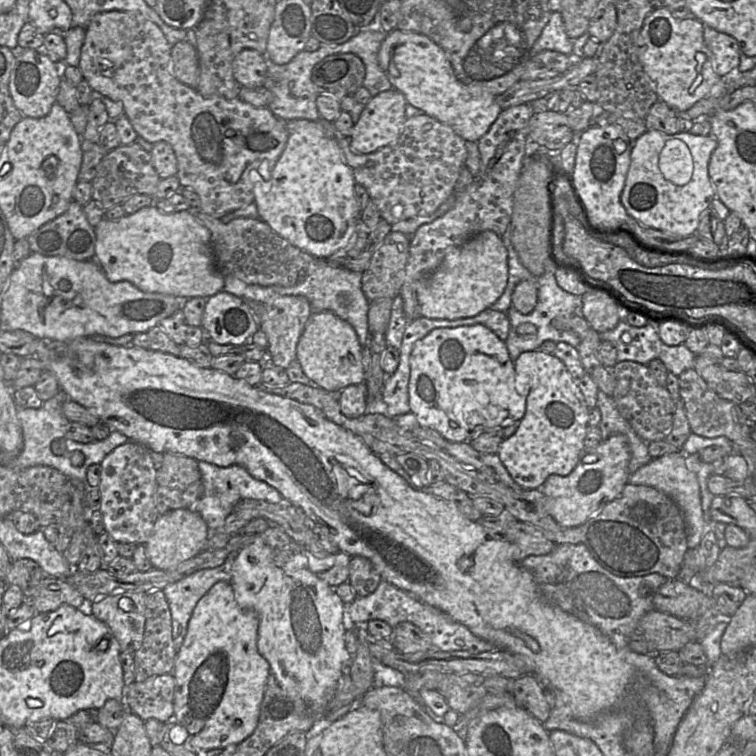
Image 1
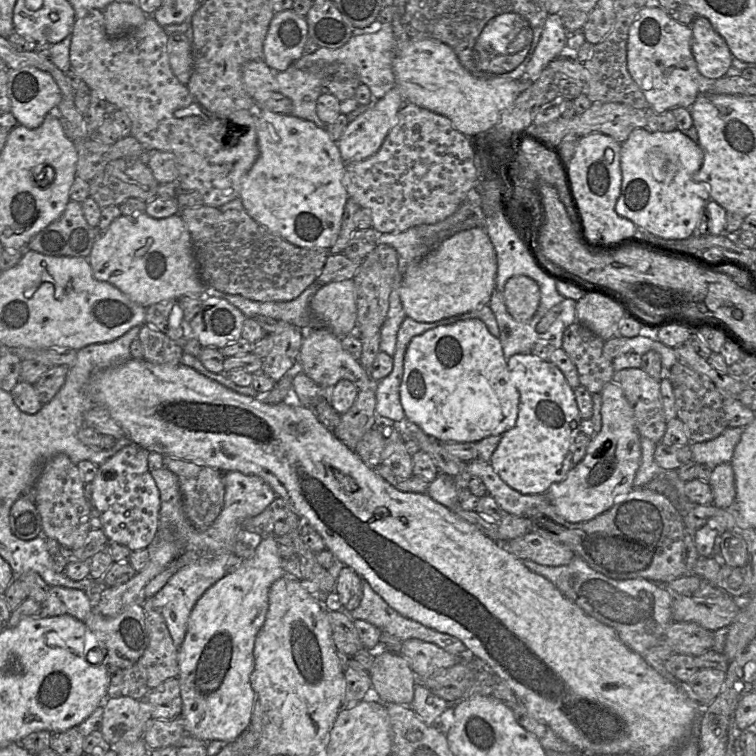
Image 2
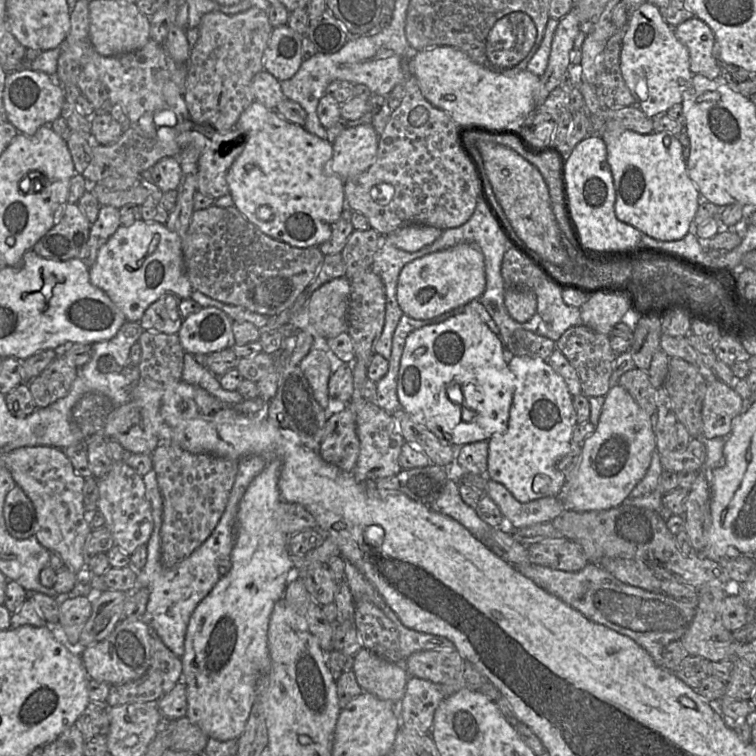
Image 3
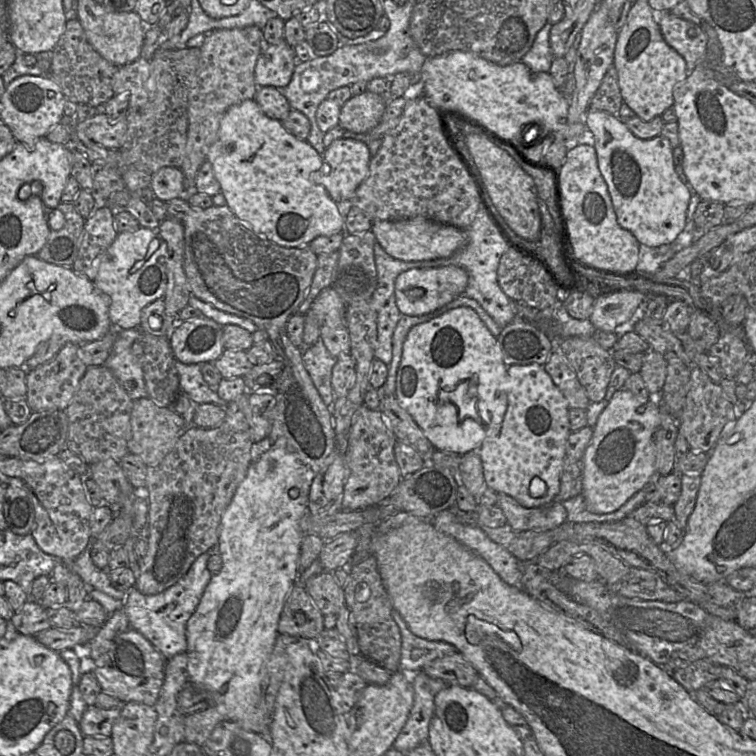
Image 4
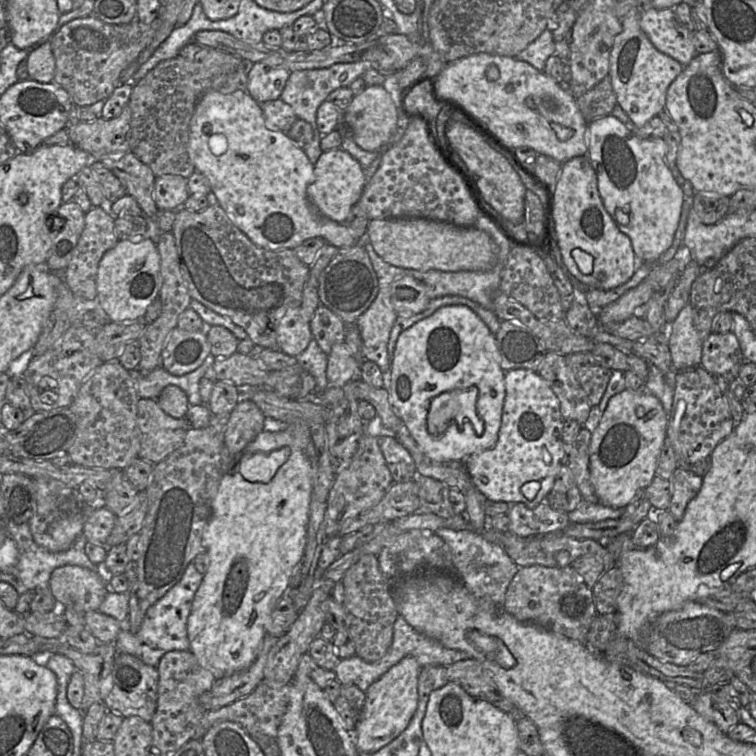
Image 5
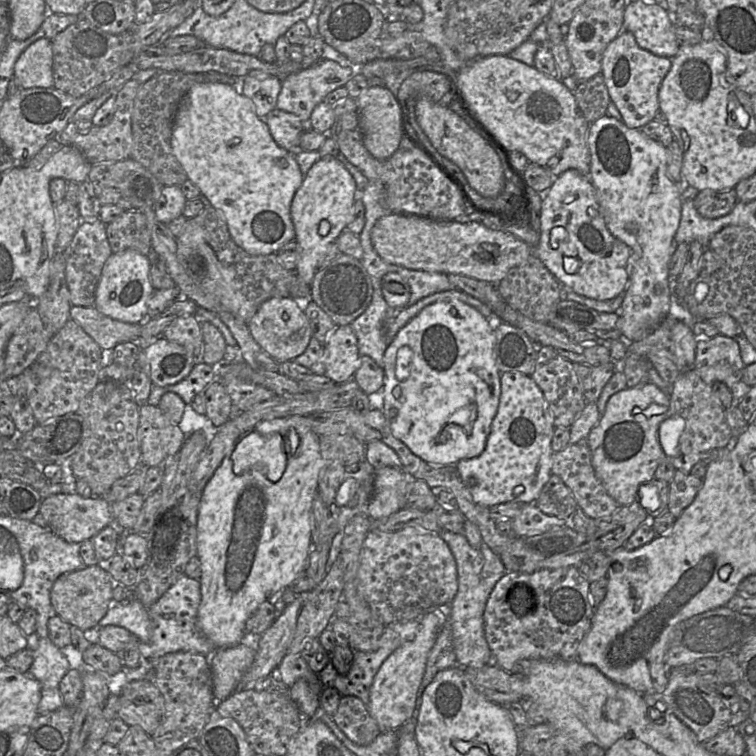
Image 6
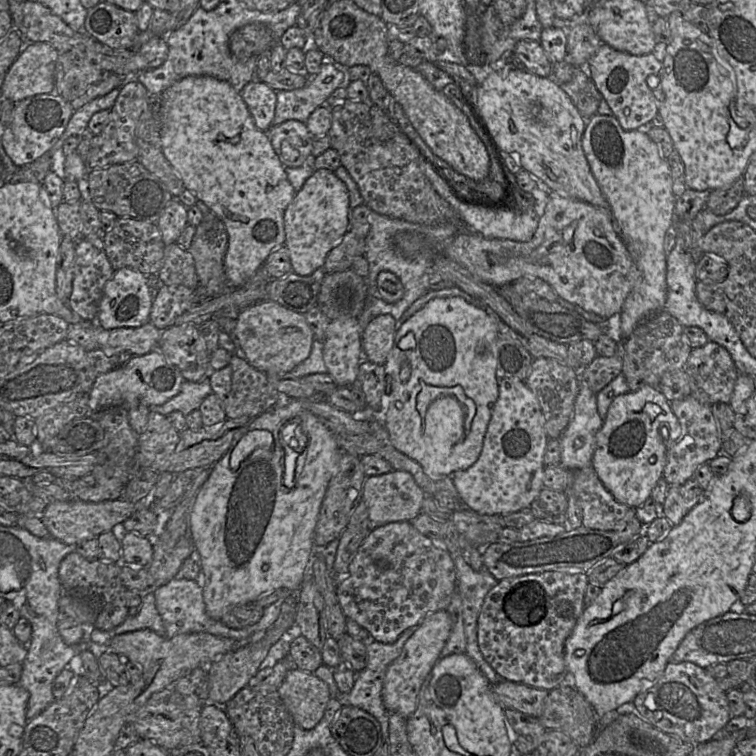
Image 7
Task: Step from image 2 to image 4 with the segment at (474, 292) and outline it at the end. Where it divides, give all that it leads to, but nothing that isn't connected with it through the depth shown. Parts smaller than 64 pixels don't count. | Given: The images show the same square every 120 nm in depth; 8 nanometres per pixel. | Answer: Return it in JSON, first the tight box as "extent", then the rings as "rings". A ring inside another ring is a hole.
{"extent":[395,266,468,316],"rings":[[[458,266],[412,268],[402,272],[395,281],[395,299],[401,314],[422,316],[430,314],[463,295],[468,283],[467,272]]]}

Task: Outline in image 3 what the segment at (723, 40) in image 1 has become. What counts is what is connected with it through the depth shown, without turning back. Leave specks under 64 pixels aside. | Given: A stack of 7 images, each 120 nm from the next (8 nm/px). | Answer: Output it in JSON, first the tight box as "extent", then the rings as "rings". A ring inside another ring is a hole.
{"extent":[674,16,720,80],"rings":[[[694,16],[676,26],[674,32],[689,51],[692,74],[700,74],[709,80],[720,80],[717,46],[711,28]]]}

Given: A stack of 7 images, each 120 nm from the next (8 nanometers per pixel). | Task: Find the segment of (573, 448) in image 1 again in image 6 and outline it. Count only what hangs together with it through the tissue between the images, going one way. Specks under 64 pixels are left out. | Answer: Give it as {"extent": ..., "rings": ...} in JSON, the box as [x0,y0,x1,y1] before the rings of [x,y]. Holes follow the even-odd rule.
{"extent":[456,372,554,508],"rings":[[[521,372],[502,373],[498,409],[484,451],[478,457],[463,459],[456,464],[456,470],[473,500],[486,508],[502,503],[535,504],[552,475],[554,452],[551,441],[554,431],[552,412],[532,377]]]}

